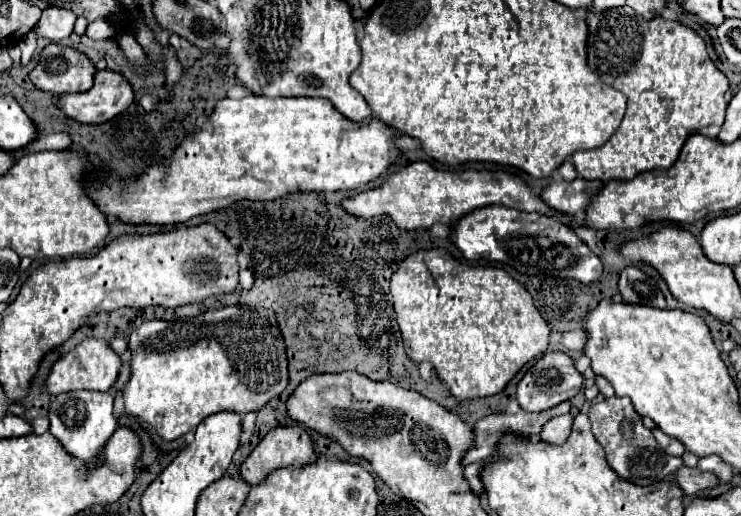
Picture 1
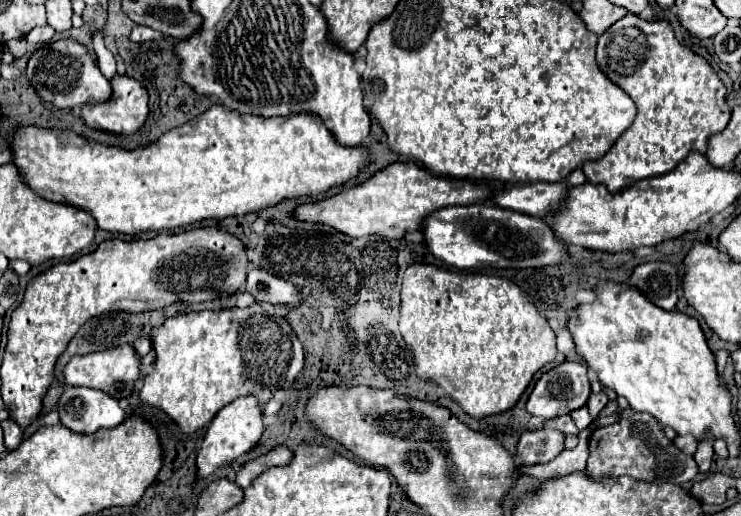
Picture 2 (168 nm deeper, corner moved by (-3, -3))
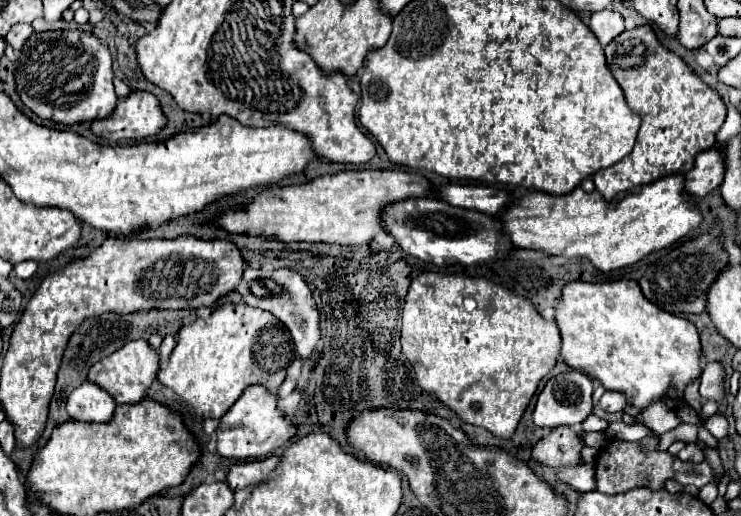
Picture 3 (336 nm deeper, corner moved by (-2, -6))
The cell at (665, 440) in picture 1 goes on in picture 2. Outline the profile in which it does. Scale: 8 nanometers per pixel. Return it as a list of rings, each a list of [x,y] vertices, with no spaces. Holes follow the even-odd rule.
[[[679,435],[675,441],[673,441],[683,453],[689,453],[689,455],[695,455],[695,451],[697,451],[697,439],[693,437],[693,435]],[[695,445],[695,447],[693,447]]]

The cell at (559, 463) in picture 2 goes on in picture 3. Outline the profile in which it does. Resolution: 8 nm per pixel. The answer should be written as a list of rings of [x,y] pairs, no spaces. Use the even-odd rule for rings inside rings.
[[[580,464],[580,466],[562,466],[556,468],[556,476],[562,484],[578,490],[578,492],[590,492],[594,490],[594,465]]]

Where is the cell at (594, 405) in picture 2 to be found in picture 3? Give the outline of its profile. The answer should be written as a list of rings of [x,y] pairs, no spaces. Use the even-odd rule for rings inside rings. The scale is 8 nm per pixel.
[[[606,390],[600,398],[600,402],[596,402],[596,410],[602,410],[602,412],[620,412],[624,408],[626,408],[626,398],[620,392]]]

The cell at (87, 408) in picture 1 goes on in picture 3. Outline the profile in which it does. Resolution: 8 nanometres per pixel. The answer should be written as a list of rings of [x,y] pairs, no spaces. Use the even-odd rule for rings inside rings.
[[[84,382],[82,386],[74,388],[66,400],[66,412],[76,422],[110,422],[114,418],[114,410],[114,398],[92,382]]]

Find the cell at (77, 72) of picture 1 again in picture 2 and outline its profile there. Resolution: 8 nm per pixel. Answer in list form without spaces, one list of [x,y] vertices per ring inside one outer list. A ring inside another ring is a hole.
[[[59,39],[33,51],[27,61],[27,79],[45,103],[65,111],[87,103],[103,103],[111,97],[111,83],[99,71],[95,55],[73,39]]]

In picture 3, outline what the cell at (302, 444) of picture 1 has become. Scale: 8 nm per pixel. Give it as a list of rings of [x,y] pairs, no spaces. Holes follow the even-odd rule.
[[[270,456],[266,460],[256,460],[256,462],[244,462],[244,464],[234,464],[228,472],[228,486],[236,492],[244,486],[258,484],[262,482],[276,466],[280,464],[280,456]]]

